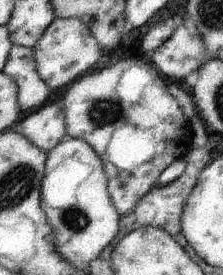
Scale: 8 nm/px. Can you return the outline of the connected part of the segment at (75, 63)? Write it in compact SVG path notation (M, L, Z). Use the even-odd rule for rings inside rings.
M56 17L34 46L36 70L48 88L56 92L89 72L100 60L100 50L102 48L98 40L92 36L92 32L82 20Z

